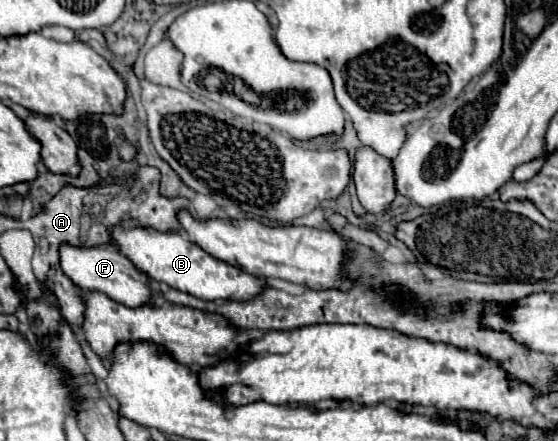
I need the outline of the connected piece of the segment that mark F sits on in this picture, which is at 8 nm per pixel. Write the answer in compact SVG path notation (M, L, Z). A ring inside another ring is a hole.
M61 243L59 265L61 265L61 271L81 291L97 289L97 291L105 293L109 299L123 303L123 305L129 305L129 307L141 307L145 303L151 303L149 279L143 273L139 273L133 267L133 263L127 257L123 257L113 243L99 245L99 247L75 247L69 243Z

